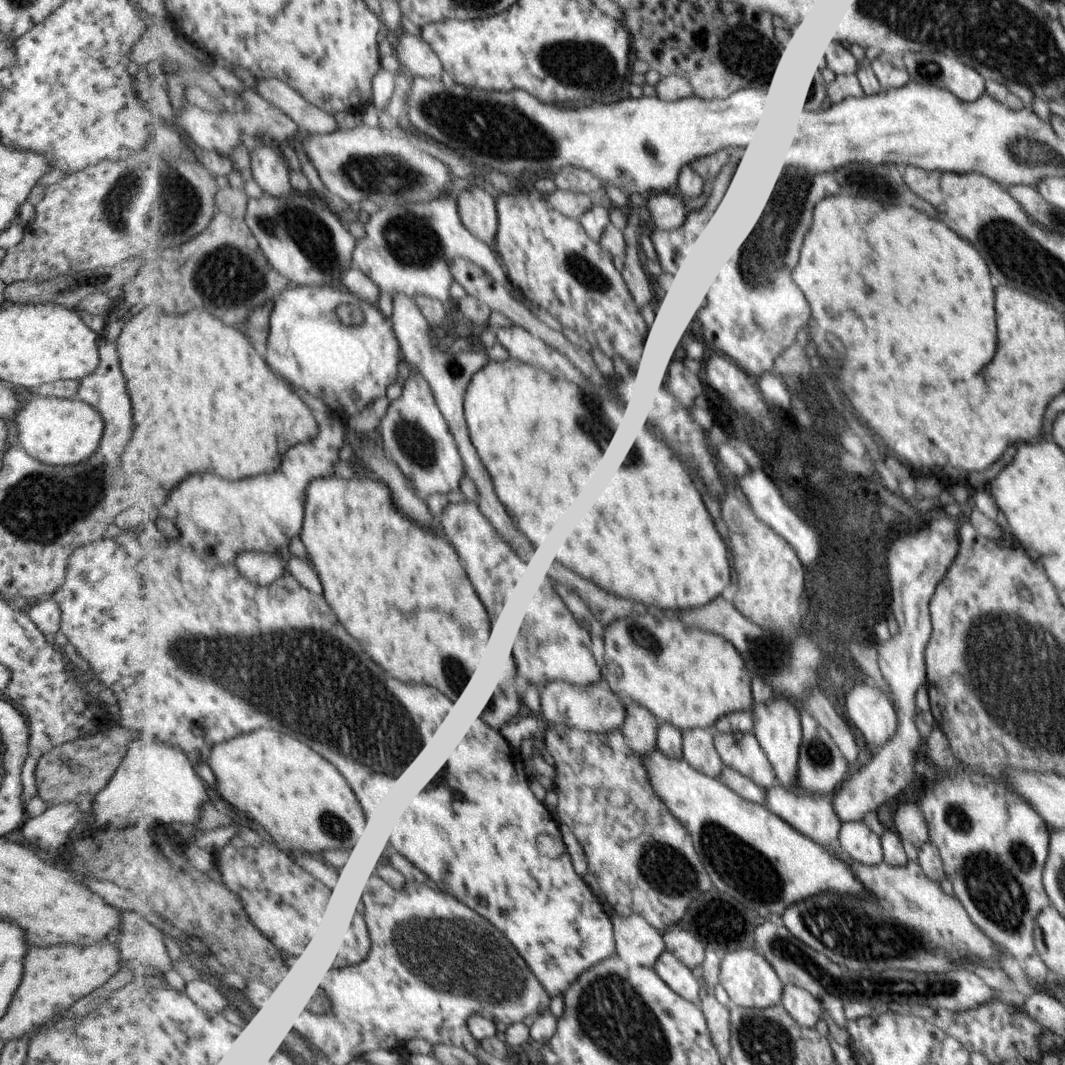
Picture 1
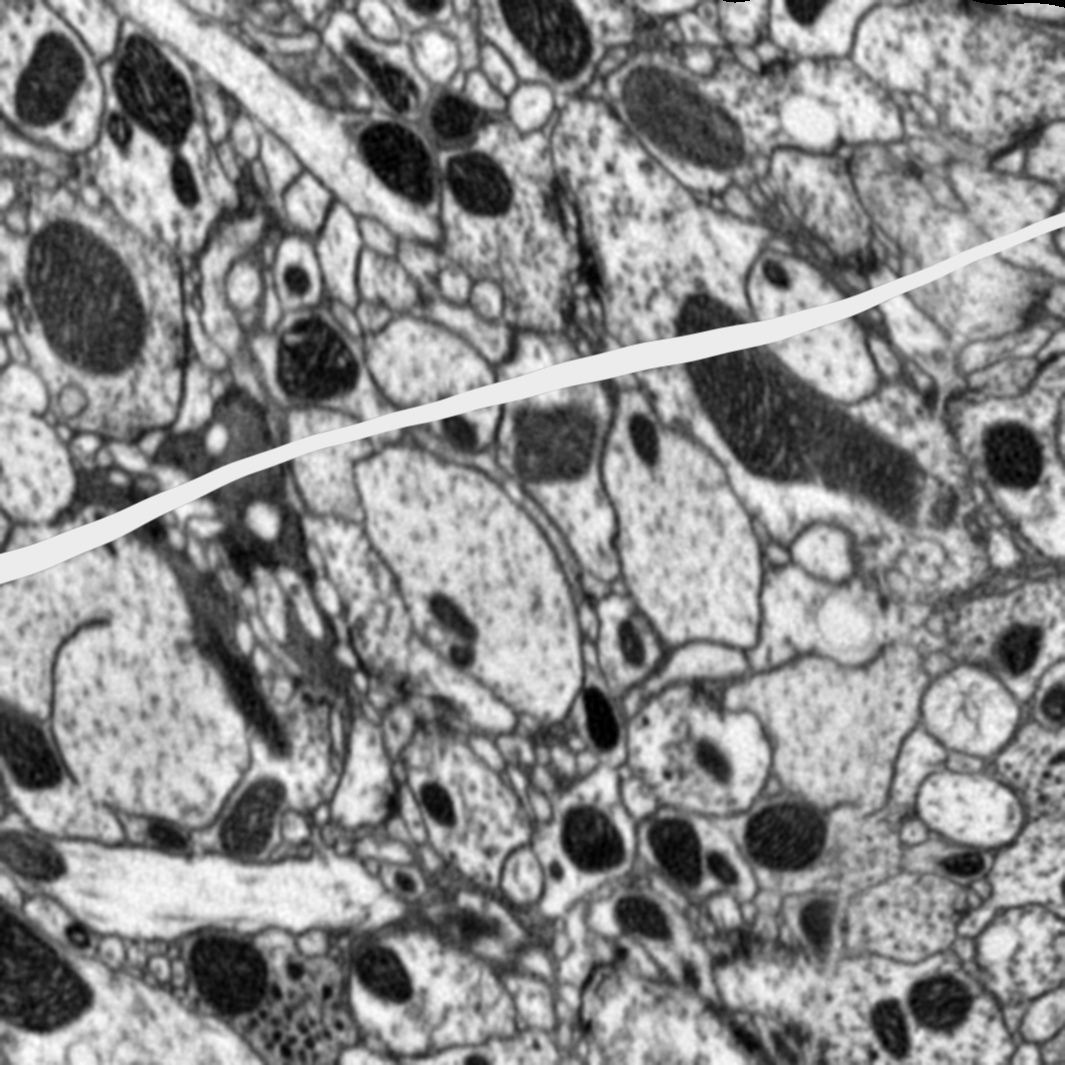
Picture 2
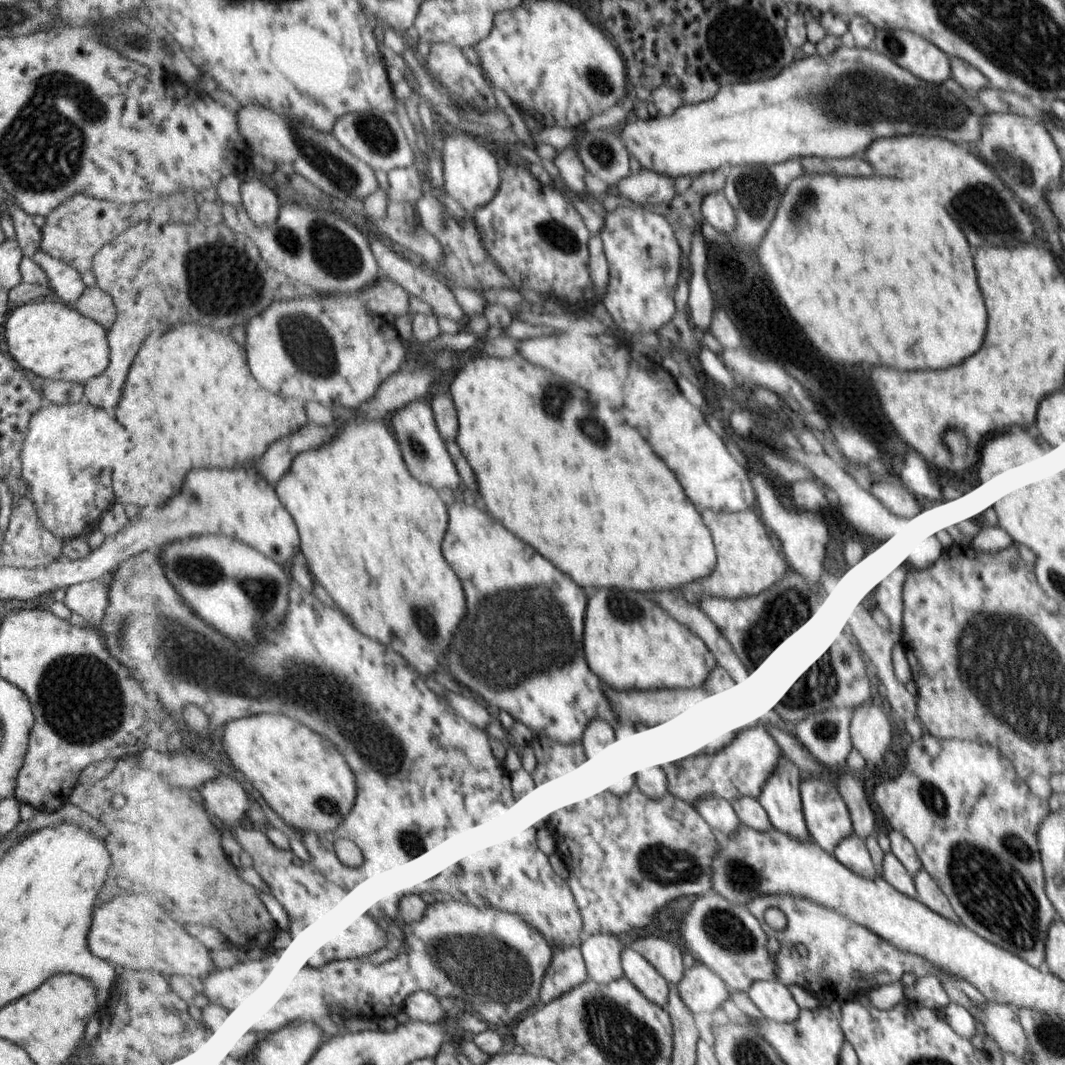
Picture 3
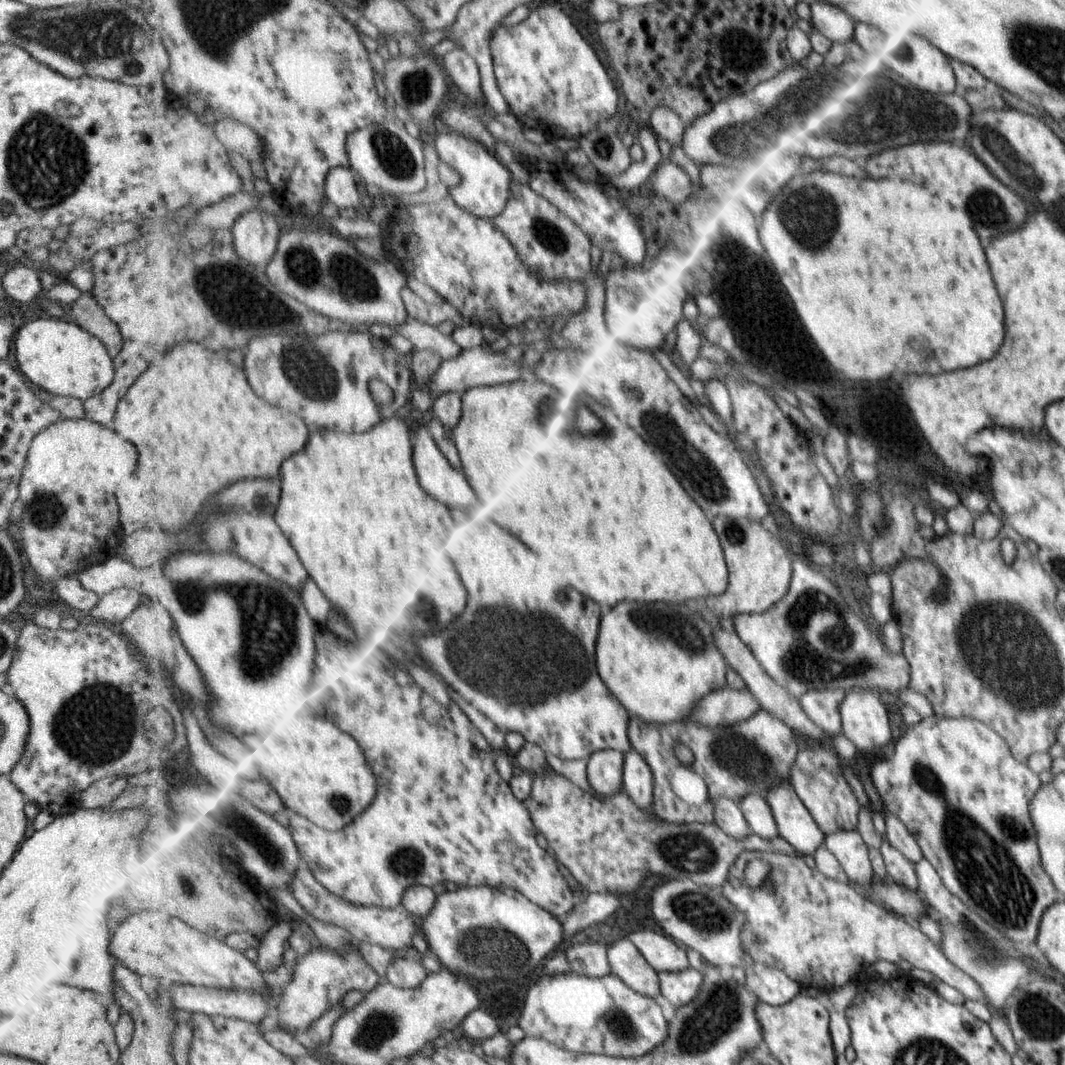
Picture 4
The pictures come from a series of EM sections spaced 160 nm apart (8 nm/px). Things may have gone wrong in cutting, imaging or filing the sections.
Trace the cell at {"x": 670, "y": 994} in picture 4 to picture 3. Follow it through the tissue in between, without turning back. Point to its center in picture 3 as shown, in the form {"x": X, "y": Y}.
{"x": 704, "y": 992}

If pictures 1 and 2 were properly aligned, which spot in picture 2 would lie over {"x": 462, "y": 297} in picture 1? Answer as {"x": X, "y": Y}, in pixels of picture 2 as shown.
{"x": 556, "y": 782}

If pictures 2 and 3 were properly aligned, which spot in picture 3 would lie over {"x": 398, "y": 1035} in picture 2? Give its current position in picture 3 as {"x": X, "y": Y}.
{"x": 568, "y": 15}

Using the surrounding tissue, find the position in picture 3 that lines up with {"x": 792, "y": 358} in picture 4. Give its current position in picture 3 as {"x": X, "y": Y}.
{"x": 782, "y": 352}

